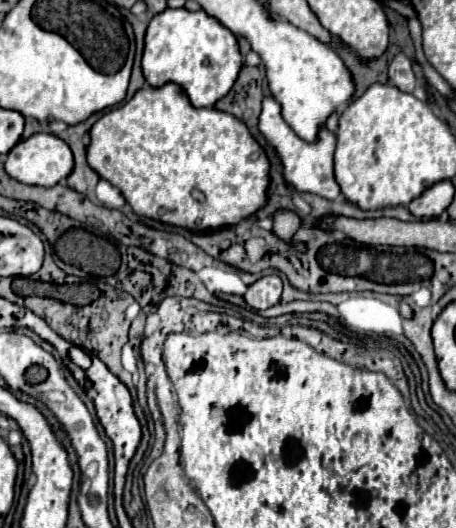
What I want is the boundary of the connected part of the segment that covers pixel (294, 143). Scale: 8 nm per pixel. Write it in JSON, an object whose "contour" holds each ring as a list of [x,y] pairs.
{"contour":[[[272,97],[262,99],[262,115],[260,115],[260,133],[268,139],[268,143],[276,149],[280,155],[280,161],[284,165],[284,177],[286,181],[304,193],[316,193],[326,199],[338,199],[340,197],[340,185],[334,179],[334,149],[336,149],[336,137],[328,131],[320,131],[318,143],[304,143],[282,119],[280,115],[280,105]]]}

